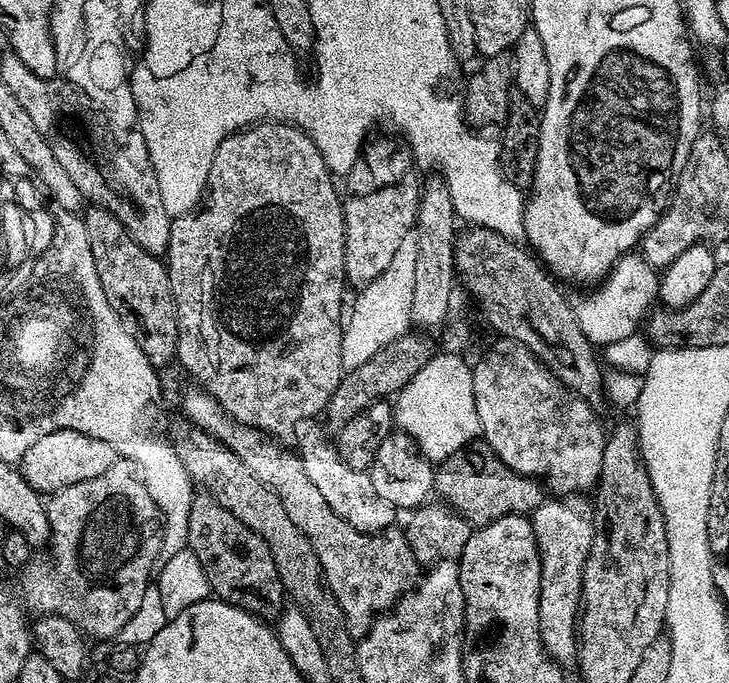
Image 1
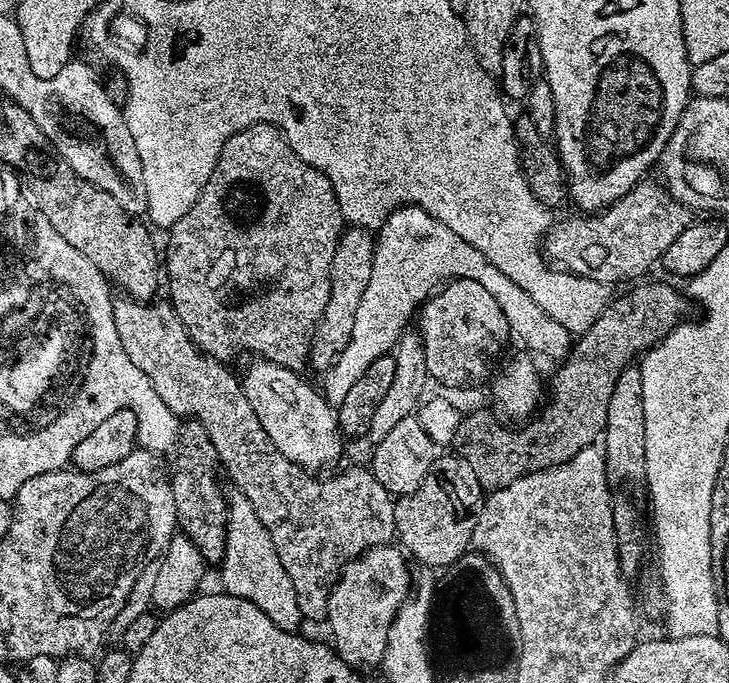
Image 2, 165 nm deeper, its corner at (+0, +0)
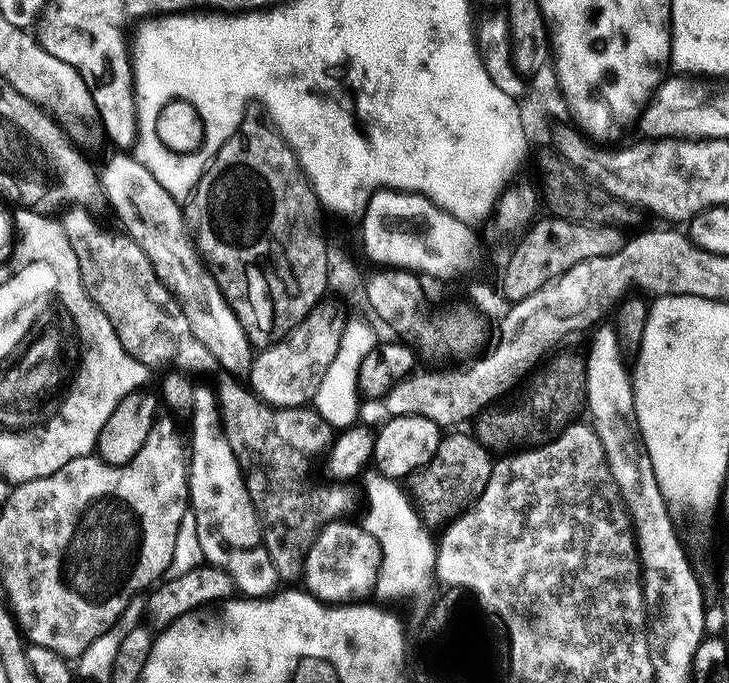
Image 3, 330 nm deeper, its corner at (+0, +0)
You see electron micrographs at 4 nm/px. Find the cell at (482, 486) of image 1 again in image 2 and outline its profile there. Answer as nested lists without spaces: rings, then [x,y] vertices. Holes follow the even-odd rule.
[[[639,284],[635,285],[637,288],[633,292],[617,300],[616,297],[609,299],[590,330],[579,333],[584,344],[578,344],[580,348],[571,345],[571,351],[576,356],[569,354],[564,360],[568,368],[560,364],[564,370],[564,388],[554,392],[556,404],[548,400],[543,405],[544,413],[537,420],[531,419],[528,422],[530,424],[517,432],[512,426],[502,432],[504,424],[499,428],[496,428],[498,424],[492,424],[497,417],[493,409],[476,408],[473,412],[465,411],[461,415],[450,448],[472,467],[481,488],[504,488],[531,472],[562,466],[570,462],[578,450],[586,450],[586,446],[596,444],[603,437],[606,406],[610,406],[614,382],[618,382],[624,368],[673,332],[676,325],[681,323],[683,316],[680,315],[689,304],[683,295],[680,297],[668,284]]]

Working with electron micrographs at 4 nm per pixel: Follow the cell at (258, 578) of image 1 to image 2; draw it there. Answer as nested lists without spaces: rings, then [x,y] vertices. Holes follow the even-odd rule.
[[[188,418],[181,423],[180,436],[176,440],[174,455],[176,455],[176,461],[172,464],[172,472],[170,468],[170,483],[179,531],[183,535],[189,536],[194,542],[194,546],[198,546],[198,550],[203,554],[205,561],[223,561],[230,504],[227,499],[224,501],[224,492],[220,489],[222,465],[218,458],[218,450],[214,450],[214,442],[210,442],[210,434],[206,434],[206,426],[202,426],[202,422]]]

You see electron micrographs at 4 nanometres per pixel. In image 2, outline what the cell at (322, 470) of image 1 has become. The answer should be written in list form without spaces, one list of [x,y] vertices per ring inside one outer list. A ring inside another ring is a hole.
[[[263,358],[255,362],[242,376],[242,383],[250,407],[258,414],[258,422],[262,422],[270,442],[301,468],[317,470],[323,464],[334,463],[342,441],[337,409],[319,391],[316,393],[297,369]]]

